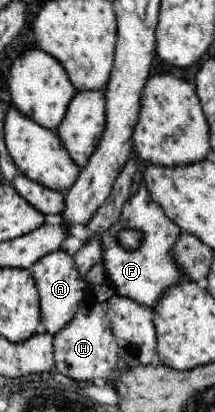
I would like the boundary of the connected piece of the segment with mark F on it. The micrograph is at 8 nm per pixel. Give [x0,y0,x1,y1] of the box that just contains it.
[101,184,190,309]

